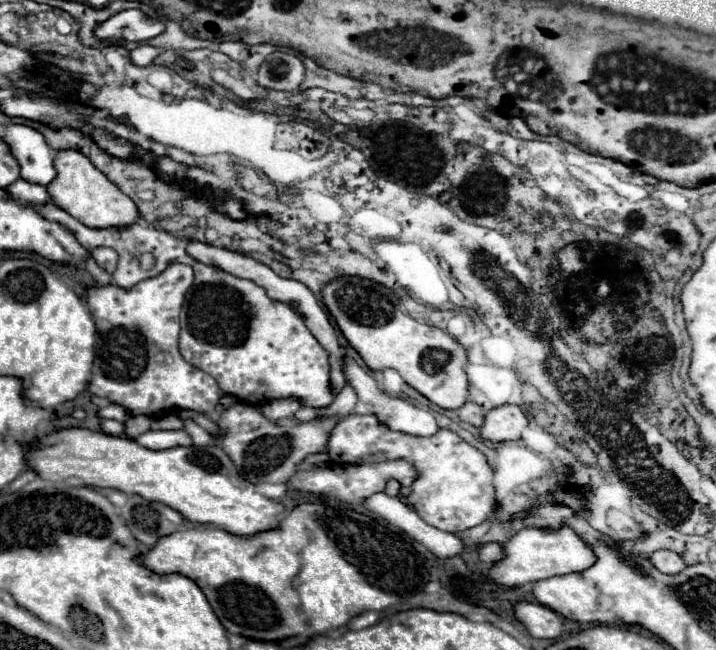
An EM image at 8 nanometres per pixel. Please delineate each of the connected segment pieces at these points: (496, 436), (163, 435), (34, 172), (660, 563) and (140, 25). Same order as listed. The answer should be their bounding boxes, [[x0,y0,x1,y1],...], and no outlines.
[[480,406,528,442],[136,430,192,450],[4,124,56,186],[650,550,686,574],[96,10,164,42]]

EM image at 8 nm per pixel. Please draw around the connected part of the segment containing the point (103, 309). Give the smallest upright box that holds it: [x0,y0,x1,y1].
[86,262,220,416]

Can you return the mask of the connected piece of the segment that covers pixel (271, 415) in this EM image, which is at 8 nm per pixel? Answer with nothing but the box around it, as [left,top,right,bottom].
[262,398,300,420]

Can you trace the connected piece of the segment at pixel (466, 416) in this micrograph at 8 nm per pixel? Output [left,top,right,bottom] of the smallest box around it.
[458,402,482,428]

